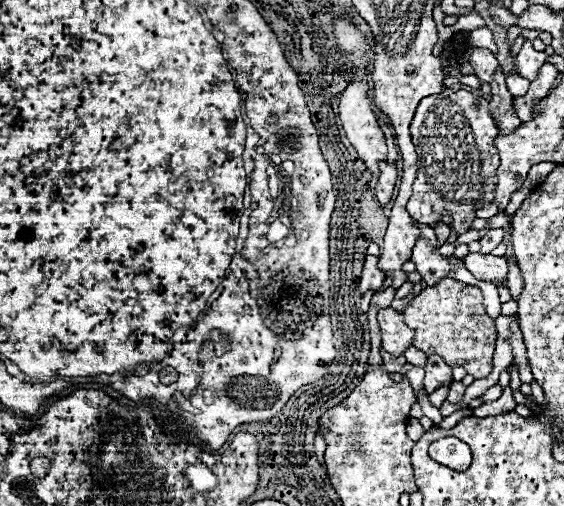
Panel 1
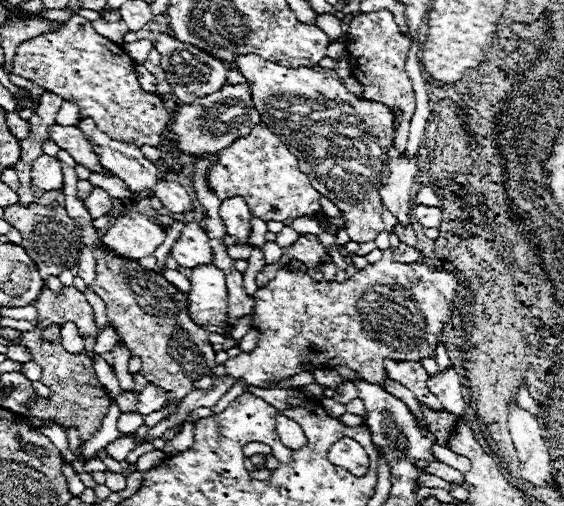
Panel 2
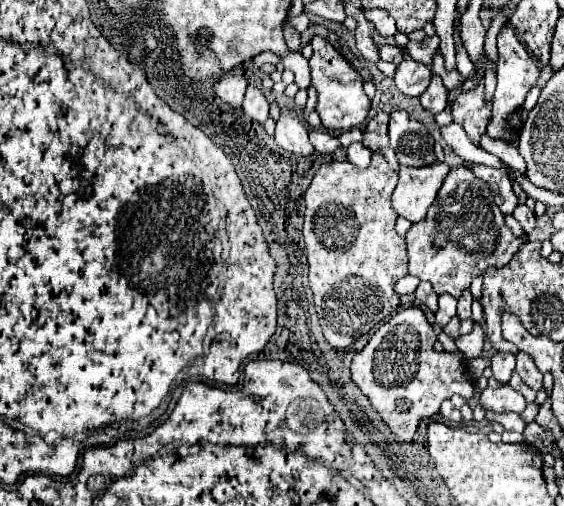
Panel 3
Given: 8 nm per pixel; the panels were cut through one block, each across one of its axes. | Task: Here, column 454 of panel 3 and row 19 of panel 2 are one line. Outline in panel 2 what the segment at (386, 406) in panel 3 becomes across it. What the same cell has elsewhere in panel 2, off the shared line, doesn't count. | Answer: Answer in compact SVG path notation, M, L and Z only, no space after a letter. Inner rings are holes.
M380 10L372 14L359 14L350 23L349 35L352 41L347 41L348 62L352 66L352 76L364 86L364 98L382 102L384 104L384 88L396 88L406 86L406 68L404 62L408 58L410 40L400 32L400 28L394 22L394 16L390 10Z

